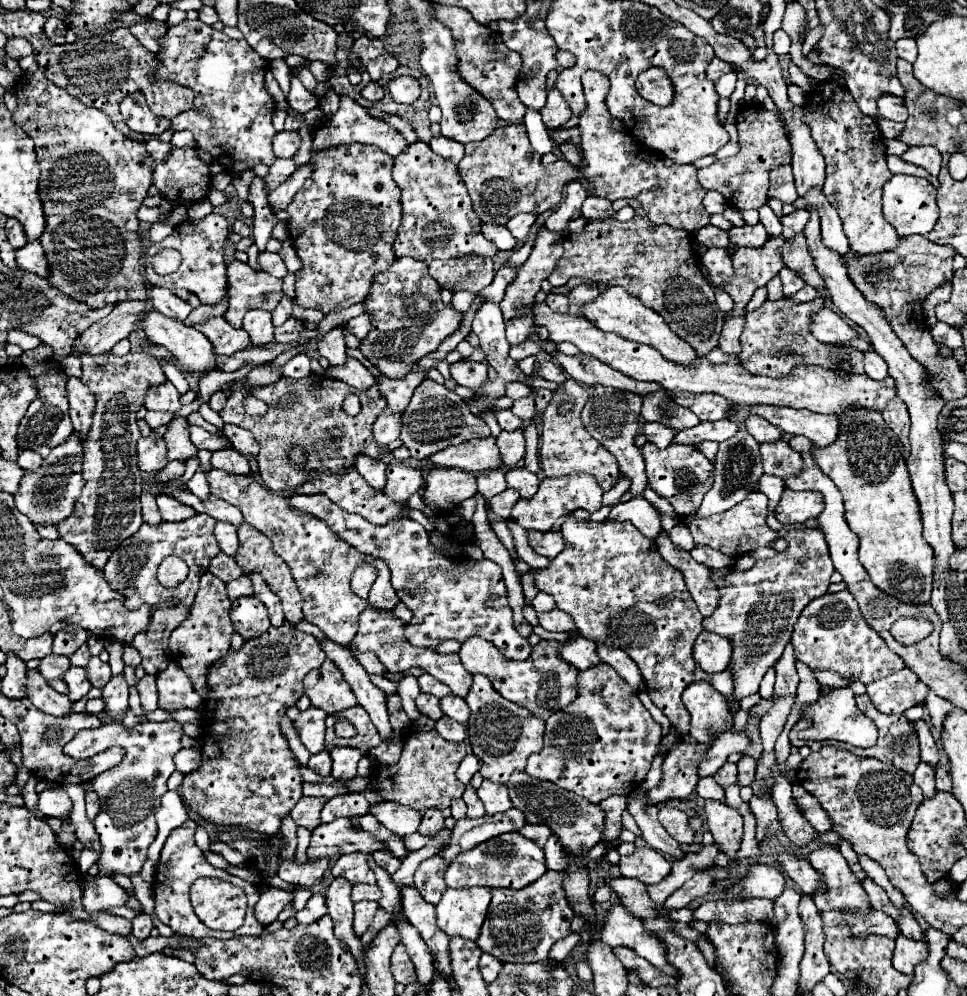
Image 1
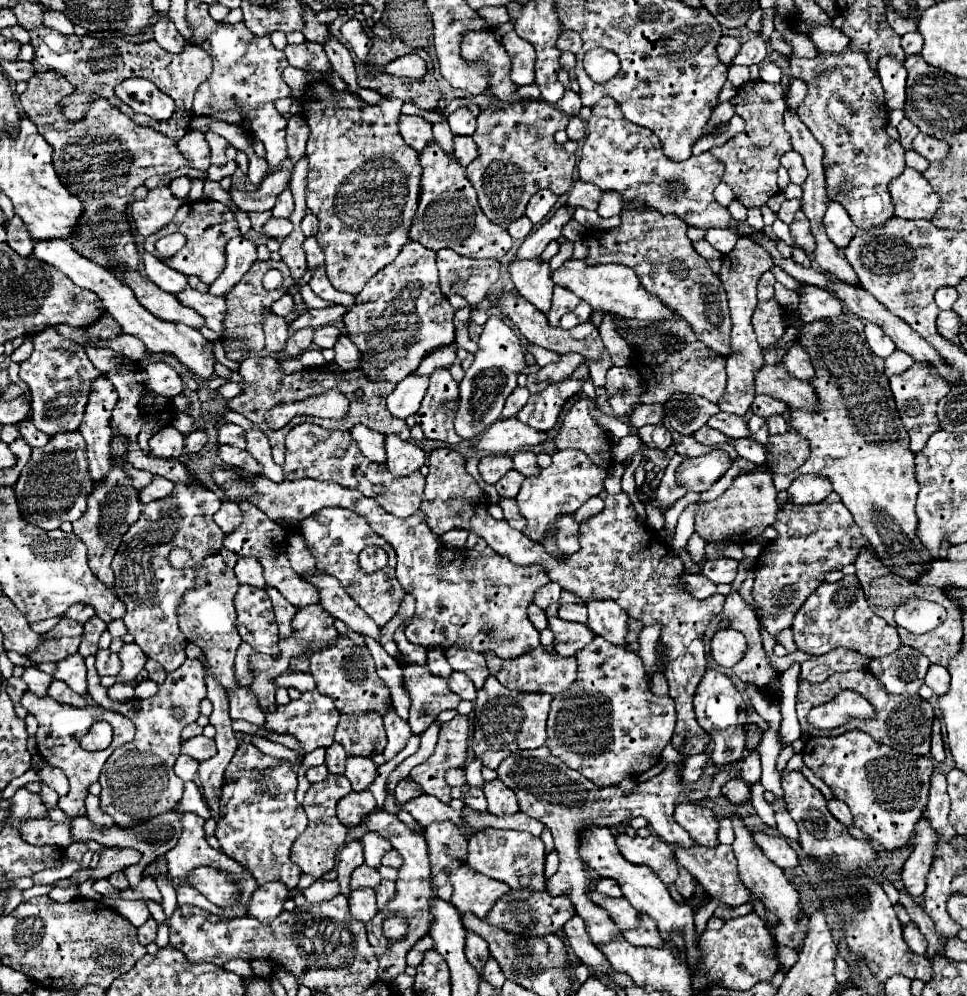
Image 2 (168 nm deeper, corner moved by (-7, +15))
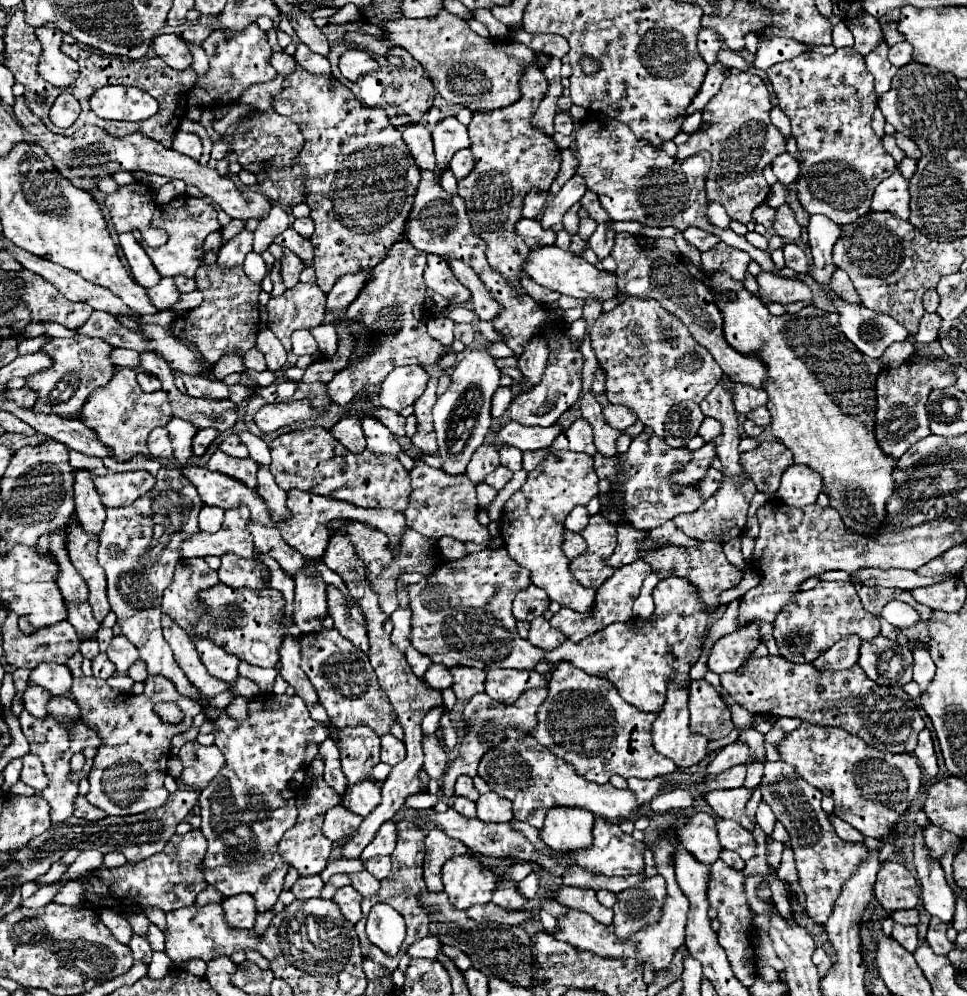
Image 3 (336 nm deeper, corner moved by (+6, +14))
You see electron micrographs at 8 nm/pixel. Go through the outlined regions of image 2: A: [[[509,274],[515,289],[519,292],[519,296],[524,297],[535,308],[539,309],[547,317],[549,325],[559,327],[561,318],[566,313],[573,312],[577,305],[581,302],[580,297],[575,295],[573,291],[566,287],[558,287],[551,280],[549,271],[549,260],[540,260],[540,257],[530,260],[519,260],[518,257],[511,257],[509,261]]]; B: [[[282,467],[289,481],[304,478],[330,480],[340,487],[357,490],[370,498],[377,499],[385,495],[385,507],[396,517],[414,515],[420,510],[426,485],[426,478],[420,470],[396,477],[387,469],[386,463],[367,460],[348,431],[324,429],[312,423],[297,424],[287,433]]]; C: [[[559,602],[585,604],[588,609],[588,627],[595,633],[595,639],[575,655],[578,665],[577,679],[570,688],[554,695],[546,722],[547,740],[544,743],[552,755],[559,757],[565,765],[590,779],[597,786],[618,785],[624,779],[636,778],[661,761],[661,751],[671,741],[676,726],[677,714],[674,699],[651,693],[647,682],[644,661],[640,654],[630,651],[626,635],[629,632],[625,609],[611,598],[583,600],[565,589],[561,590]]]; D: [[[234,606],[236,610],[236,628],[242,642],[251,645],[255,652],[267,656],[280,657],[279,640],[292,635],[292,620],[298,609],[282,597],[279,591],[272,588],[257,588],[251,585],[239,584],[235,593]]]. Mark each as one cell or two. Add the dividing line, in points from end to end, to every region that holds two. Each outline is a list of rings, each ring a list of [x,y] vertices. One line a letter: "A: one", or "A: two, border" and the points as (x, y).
A: two, border (556, 286), (552, 291), (550, 306), (546, 313)
B: one
C: two, border (596, 636), (600, 635), (612, 644), (629, 650)
D: two, border (265, 588), (264, 590), (272, 604), (277, 625), (277, 636), (280, 639)

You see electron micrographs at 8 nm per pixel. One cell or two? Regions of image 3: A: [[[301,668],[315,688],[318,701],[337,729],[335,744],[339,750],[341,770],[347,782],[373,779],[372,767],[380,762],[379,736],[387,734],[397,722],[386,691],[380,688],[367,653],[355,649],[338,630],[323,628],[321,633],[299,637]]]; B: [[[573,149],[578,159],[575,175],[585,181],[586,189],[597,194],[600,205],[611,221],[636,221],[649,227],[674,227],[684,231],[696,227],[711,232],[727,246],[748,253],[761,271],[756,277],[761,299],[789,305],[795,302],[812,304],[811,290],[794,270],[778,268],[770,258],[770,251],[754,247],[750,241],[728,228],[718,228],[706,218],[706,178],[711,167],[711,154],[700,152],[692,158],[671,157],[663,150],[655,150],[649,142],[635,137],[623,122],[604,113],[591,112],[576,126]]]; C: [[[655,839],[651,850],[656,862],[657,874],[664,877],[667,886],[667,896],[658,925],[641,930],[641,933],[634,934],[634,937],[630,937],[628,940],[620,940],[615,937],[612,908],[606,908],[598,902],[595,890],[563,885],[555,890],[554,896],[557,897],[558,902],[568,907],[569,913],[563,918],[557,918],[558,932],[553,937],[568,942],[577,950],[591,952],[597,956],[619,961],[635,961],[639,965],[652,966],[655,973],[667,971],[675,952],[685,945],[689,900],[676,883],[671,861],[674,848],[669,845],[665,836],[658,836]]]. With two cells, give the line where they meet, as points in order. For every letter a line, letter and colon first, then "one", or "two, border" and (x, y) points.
A: two, border (337, 729), (344, 728), (347, 725), (363, 723), (379, 735)
B: two, border (761, 271), (779, 275), (796, 279)
C: two, border (569, 909), (586, 911), (600, 923), (612, 925)

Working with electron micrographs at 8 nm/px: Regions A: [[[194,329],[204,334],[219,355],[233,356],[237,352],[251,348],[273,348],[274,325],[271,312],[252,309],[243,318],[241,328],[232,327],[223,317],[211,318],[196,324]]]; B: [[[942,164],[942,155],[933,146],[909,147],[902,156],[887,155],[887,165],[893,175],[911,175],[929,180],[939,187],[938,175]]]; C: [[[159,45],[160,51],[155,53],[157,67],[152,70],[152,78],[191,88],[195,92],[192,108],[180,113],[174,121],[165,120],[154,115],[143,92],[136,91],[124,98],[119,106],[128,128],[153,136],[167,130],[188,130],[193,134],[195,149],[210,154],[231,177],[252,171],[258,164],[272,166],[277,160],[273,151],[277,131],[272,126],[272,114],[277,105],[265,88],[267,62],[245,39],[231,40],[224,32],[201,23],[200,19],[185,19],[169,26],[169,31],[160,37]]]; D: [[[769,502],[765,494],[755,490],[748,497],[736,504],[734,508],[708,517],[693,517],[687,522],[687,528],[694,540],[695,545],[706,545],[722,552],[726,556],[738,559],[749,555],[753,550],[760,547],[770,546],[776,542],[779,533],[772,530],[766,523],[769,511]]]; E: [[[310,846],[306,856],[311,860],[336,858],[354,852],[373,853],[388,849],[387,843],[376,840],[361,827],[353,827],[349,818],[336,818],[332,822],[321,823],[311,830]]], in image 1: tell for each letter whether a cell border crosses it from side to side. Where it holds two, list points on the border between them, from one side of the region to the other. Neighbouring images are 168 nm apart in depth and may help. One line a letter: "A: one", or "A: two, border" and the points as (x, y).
A: two, border (242, 327), (248, 337), (255, 343), (274, 341)
B: two, border (901, 156), (906, 161), (923, 167), (936, 177)
C: one
D: one
E: one

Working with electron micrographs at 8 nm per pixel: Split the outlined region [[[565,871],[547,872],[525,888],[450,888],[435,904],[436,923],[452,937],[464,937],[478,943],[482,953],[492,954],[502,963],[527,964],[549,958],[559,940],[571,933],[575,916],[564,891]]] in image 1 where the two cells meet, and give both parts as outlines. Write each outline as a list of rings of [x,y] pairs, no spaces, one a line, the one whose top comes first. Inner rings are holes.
[[[565,871],[547,872],[525,888],[491,888],[492,899],[480,936],[475,941],[482,953],[492,954],[502,963],[527,964],[549,958],[559,940],[571,933],[575,916],[572,903],[564,891]]]
[[[488,887],[450,888],[435,904],[436,923],[452,937],[476,941],[487,916],[491,889]]]

